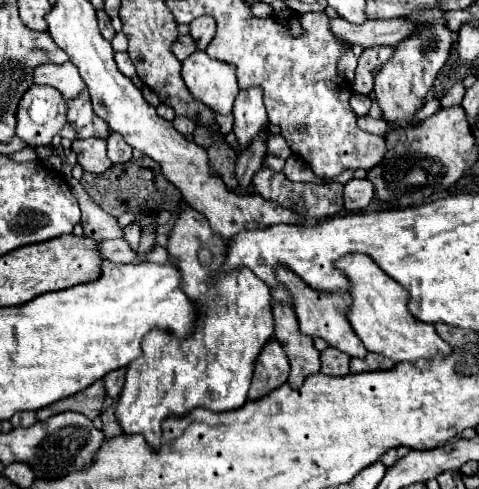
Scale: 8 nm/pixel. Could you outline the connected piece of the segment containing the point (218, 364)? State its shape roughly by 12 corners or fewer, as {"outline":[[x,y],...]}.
{"outline":[[188,208],[170,234],[192,336],[154,330],[116,420],[160,424],[244,406],[274,332],[268,284],[224,276],[226,244]]}

